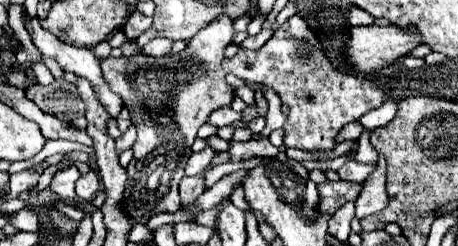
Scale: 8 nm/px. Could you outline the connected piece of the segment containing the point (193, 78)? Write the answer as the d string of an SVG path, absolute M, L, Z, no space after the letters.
M215 20L203 28L189 46L175 56L175 80L177 80L177 96L175 102L163 110L157 110L157 116L147 114L147 106L143 102L131 104L127 102L127 110L131 114L131 122L137 128L137 140L133 144L133 160L127 166L127 202L131 216L139 222L143 216L151 218L159 212L175 214L181 208L179 200L179 182L183 178L185 164L189 160L191 146L197 138L197 130L207 122L213 110L223 106L231 106L235 98L235 90L225 82L225 72L221 68L223 52L233 40L233 20Z

